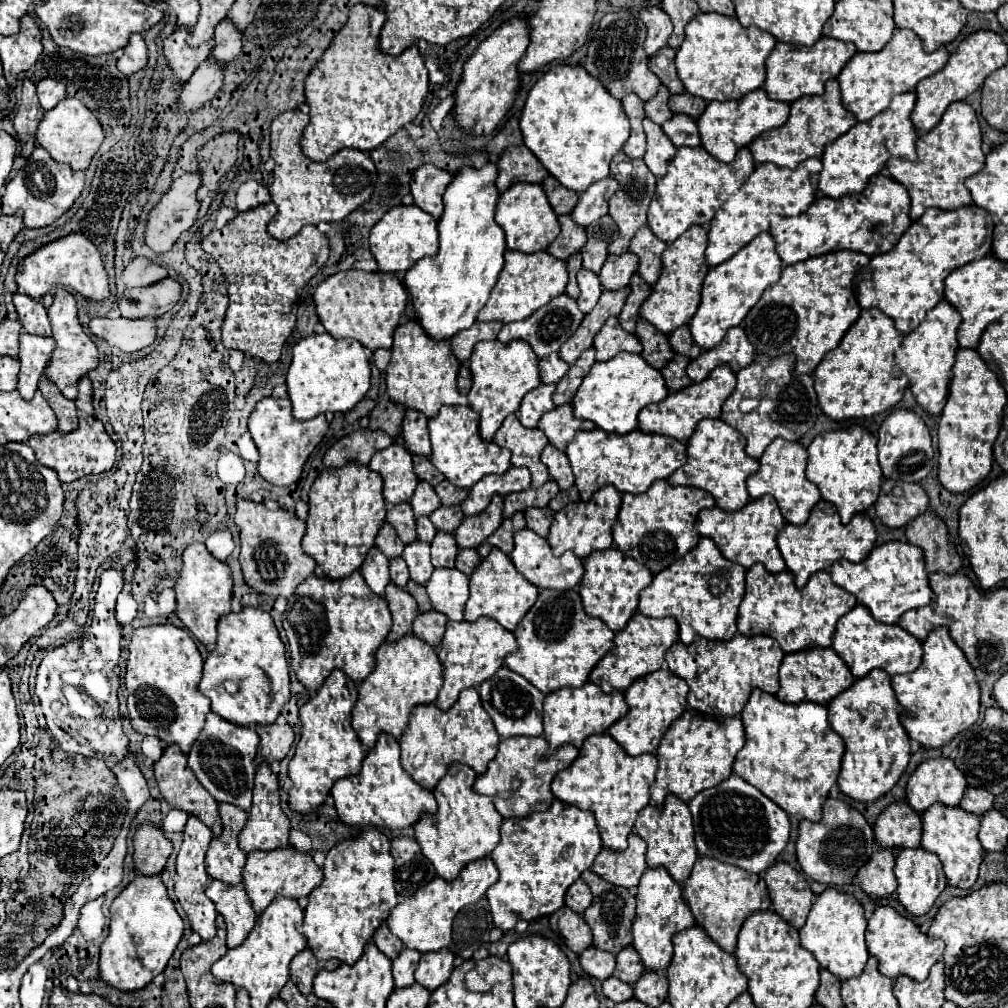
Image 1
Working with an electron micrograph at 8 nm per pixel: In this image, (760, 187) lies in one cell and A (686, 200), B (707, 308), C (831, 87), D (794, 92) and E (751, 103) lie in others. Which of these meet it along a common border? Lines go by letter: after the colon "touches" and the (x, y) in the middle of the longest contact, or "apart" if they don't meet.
A: touches (731, 195)
B: touches (737, 251)
C: touches (786, 166)
D: apart
E: apart

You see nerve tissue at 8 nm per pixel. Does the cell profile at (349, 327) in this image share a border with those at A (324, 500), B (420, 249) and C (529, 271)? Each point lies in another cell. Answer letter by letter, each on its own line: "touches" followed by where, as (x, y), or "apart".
A: apart
B: touches (385, 272)
C: apart

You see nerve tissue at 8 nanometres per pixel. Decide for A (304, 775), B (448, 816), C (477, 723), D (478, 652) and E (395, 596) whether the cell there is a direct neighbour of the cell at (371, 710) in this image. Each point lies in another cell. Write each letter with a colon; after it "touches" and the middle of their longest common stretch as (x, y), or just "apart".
A: touches (351, 725)
B: apart
C: touches (410, 714)
D: touches (441, 675)
E: touches (399, 639)

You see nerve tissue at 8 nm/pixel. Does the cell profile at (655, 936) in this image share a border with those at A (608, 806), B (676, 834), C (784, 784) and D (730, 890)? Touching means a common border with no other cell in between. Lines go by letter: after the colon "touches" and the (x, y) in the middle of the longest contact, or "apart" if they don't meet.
A: apart
B: touches (667, 872)
C: apart
D: touches (687, 905)

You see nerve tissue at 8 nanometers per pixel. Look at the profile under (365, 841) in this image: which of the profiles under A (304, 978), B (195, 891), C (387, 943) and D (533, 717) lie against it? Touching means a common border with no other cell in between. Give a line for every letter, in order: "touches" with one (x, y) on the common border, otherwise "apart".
A: touches (322, 959)
B: apart
C: touches (375, 931)
D: apart

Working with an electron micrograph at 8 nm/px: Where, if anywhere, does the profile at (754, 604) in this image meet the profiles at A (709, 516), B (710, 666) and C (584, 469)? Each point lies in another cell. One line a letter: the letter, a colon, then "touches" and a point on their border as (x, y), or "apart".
A: touches (766, 568)
B: touches (767, 636)
C: apart

